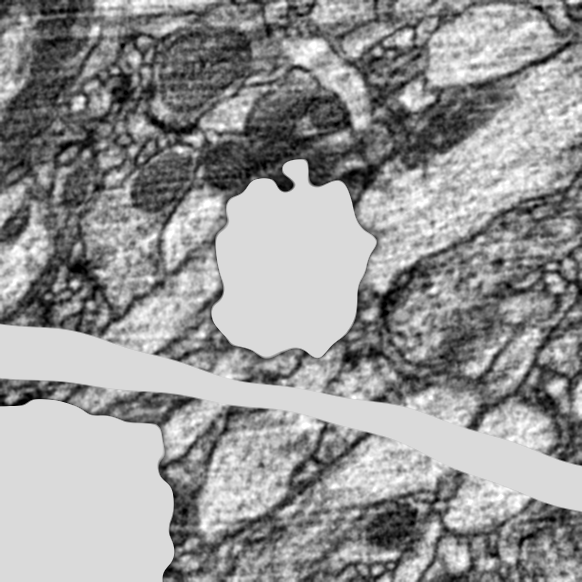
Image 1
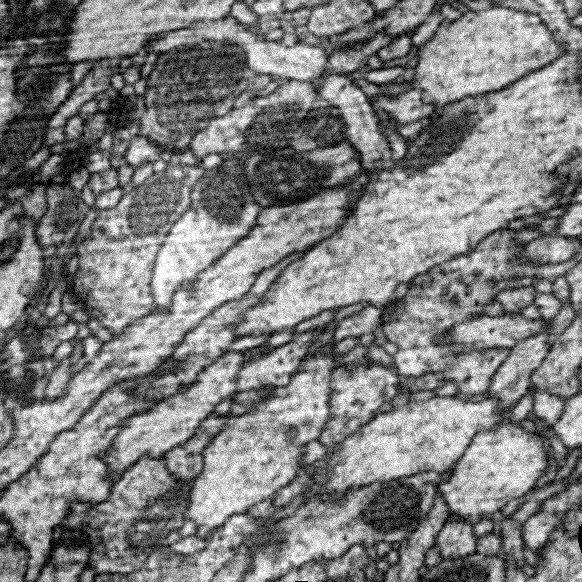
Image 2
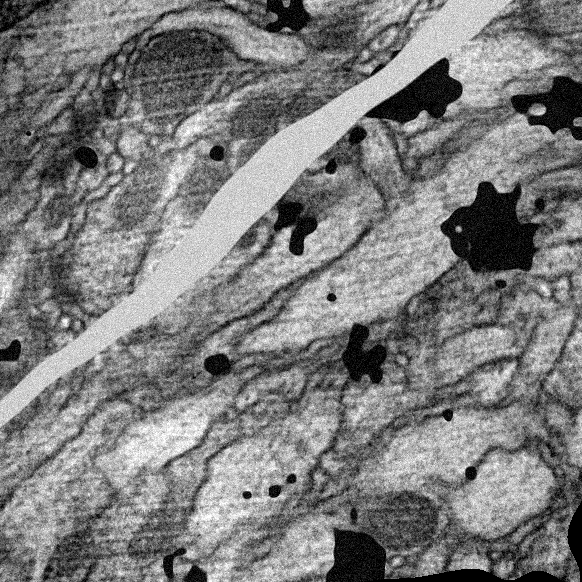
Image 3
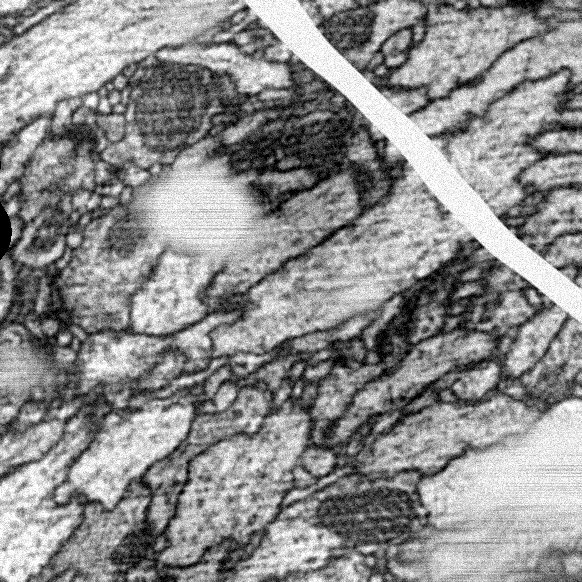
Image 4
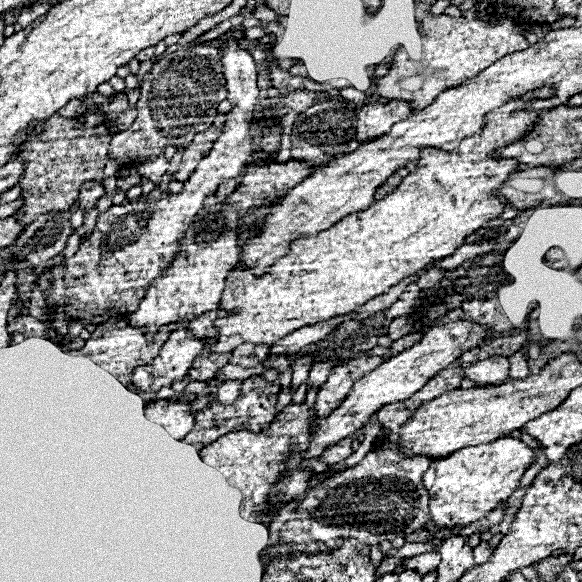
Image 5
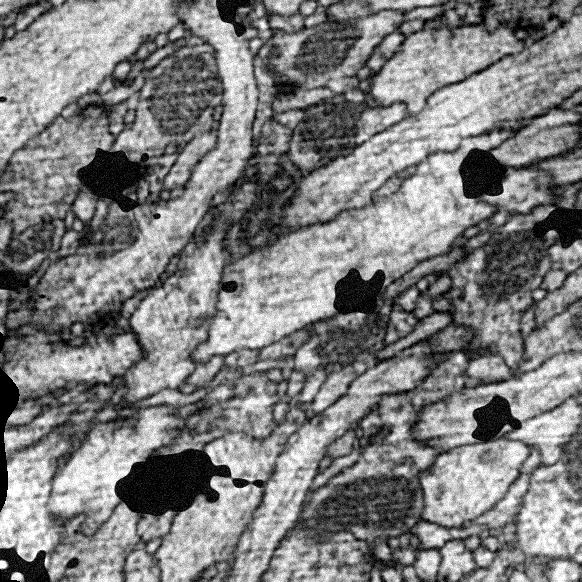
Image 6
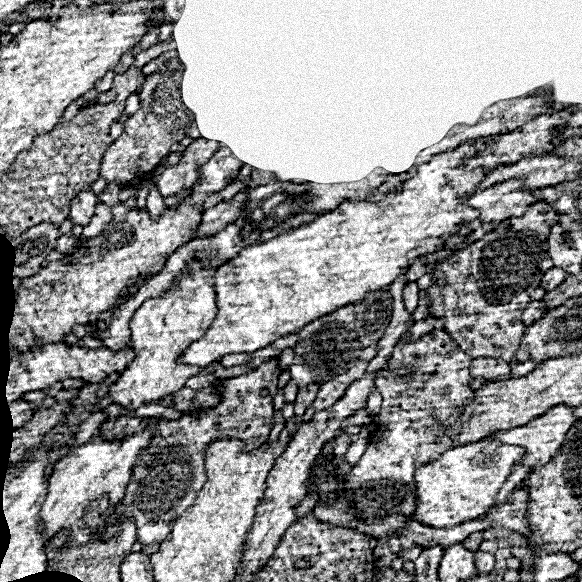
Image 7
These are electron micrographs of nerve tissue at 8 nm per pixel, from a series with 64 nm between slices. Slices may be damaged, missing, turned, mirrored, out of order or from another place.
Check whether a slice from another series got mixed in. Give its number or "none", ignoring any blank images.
none

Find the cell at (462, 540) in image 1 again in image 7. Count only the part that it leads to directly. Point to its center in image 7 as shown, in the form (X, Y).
(457, 565)

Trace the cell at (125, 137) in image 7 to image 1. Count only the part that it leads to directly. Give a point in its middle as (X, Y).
(193, 71)

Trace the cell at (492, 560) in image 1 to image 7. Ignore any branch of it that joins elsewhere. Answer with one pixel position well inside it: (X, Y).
(484, 562)

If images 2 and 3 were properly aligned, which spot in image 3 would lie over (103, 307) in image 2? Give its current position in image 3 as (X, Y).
(95, 298)

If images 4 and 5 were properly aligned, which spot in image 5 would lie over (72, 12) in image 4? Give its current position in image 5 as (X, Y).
(83, 1)

